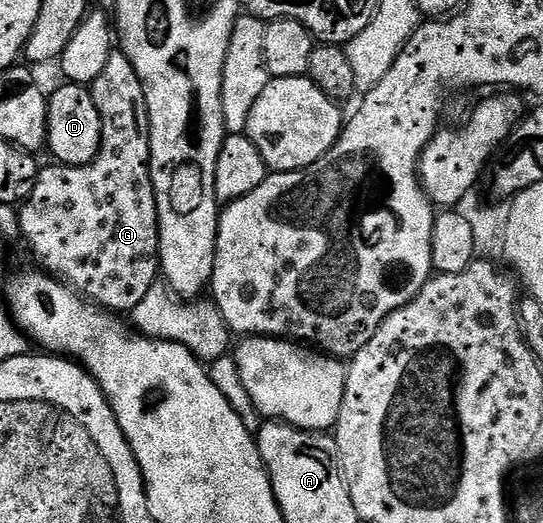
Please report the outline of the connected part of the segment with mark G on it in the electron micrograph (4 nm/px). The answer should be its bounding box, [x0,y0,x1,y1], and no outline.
[16,51,160,315]

